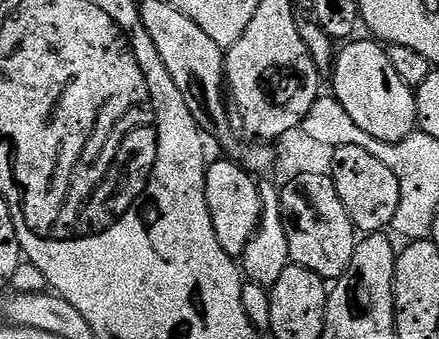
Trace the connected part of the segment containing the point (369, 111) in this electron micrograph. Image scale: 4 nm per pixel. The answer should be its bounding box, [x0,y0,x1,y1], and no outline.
[331,40,417,142]

